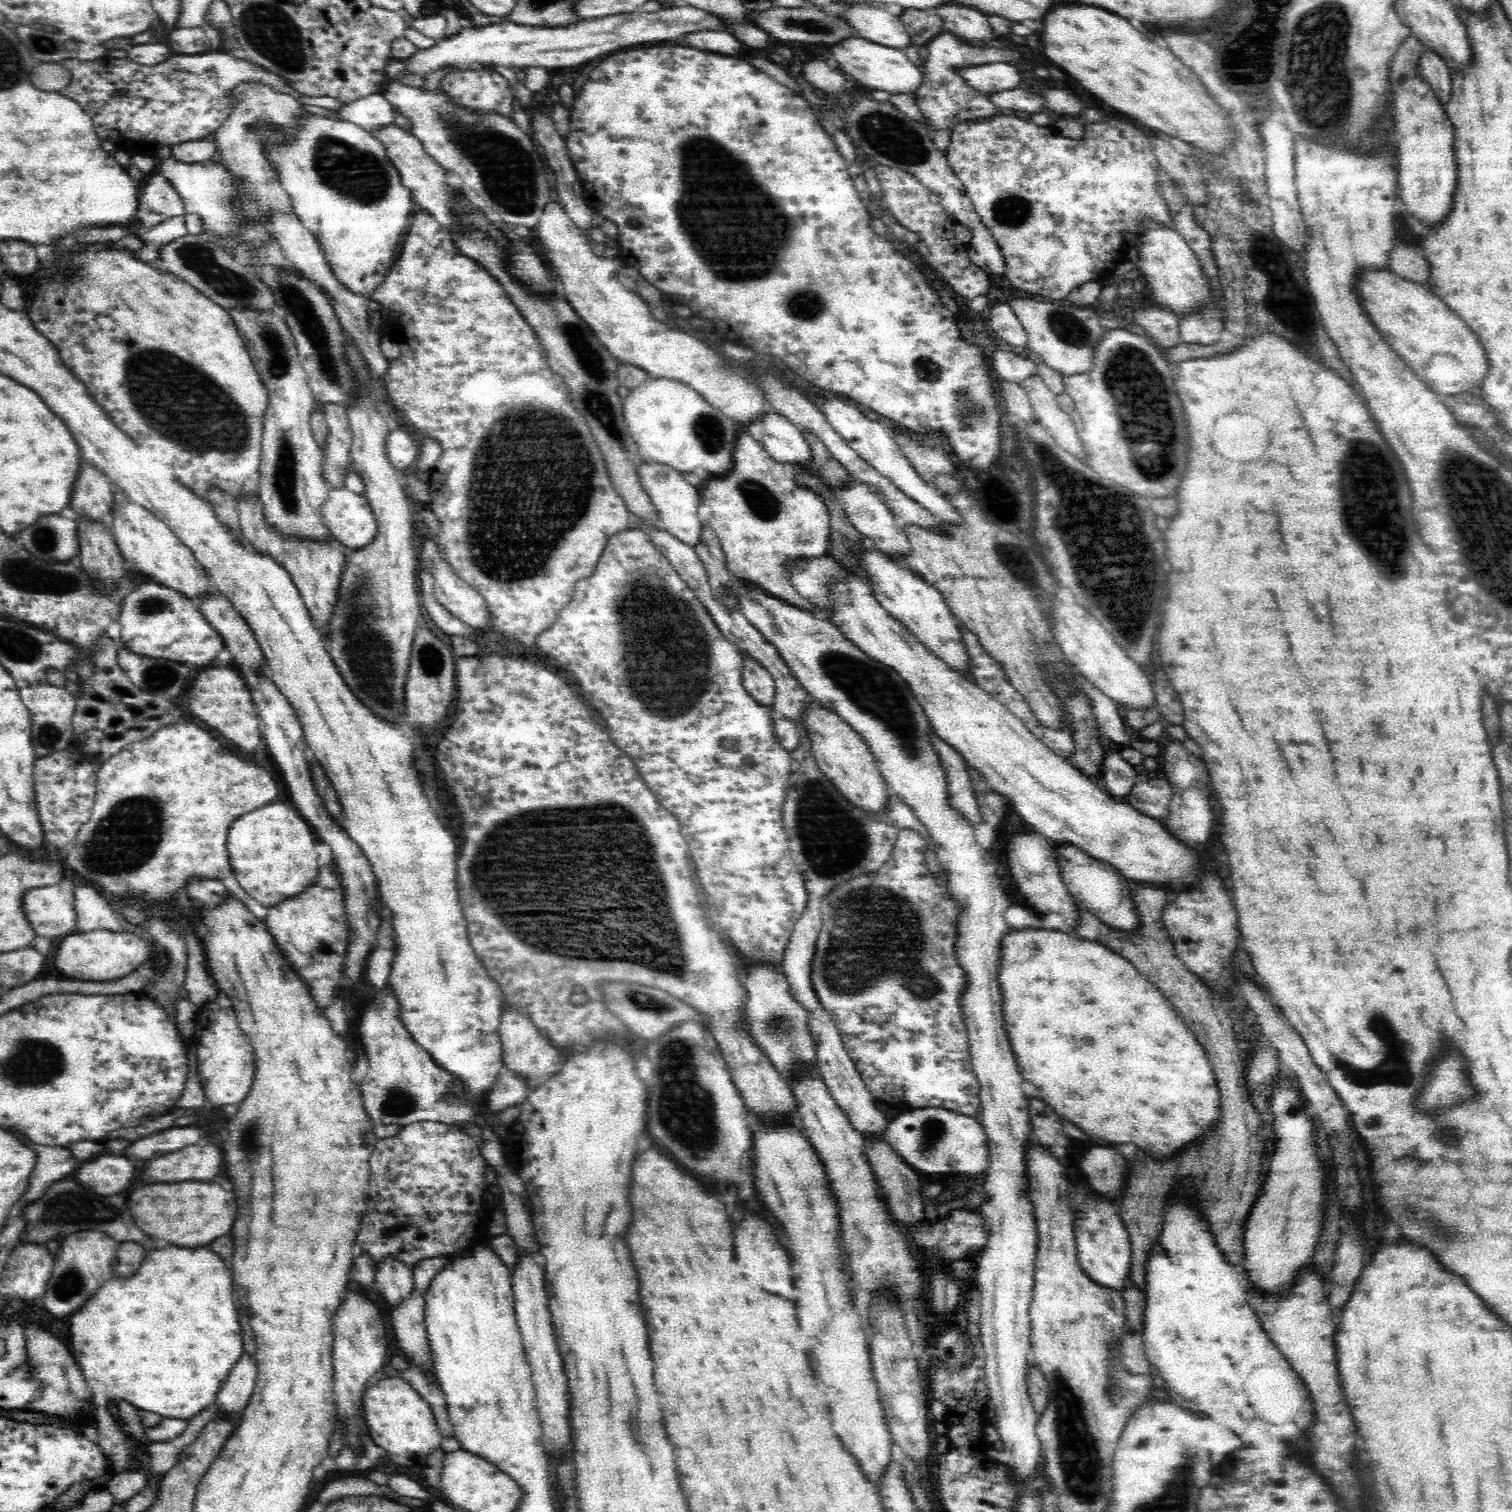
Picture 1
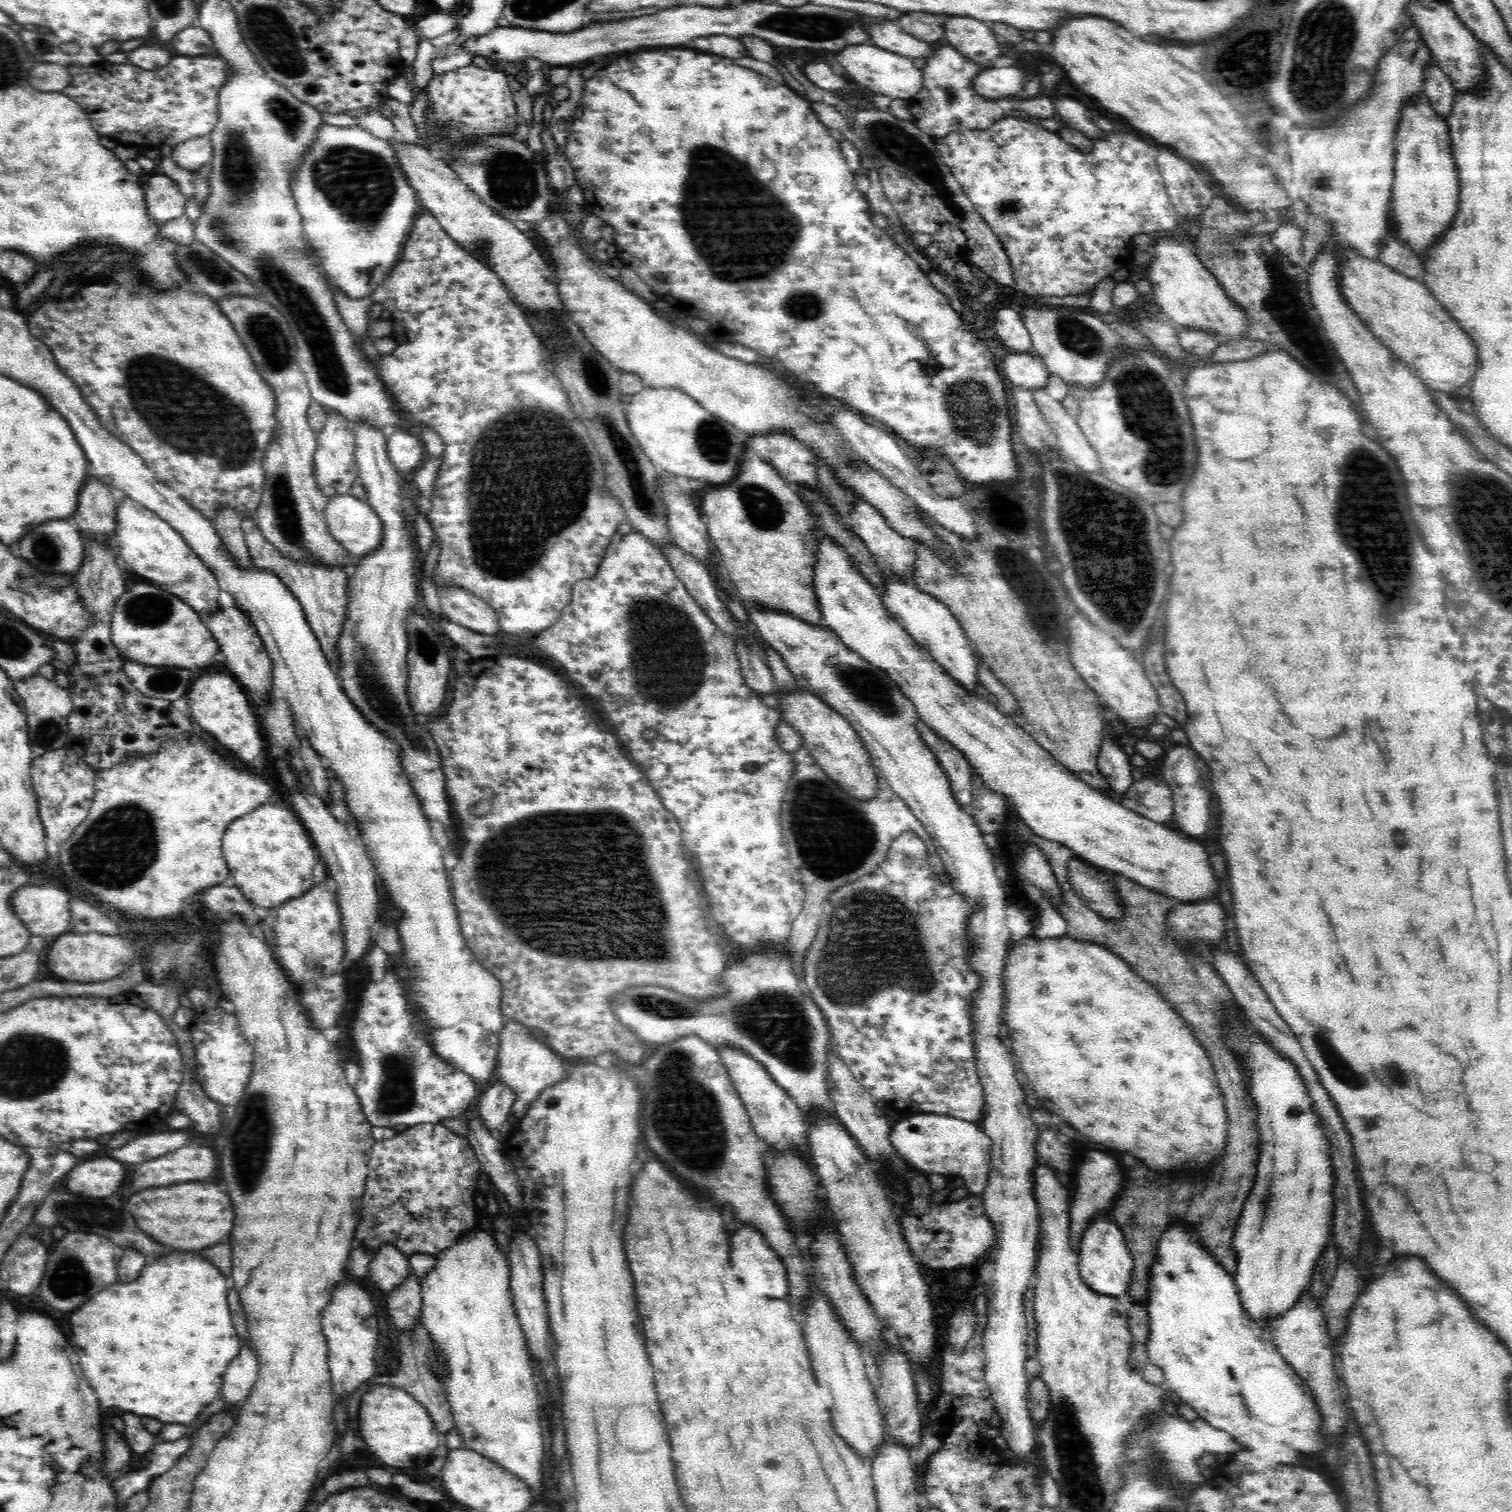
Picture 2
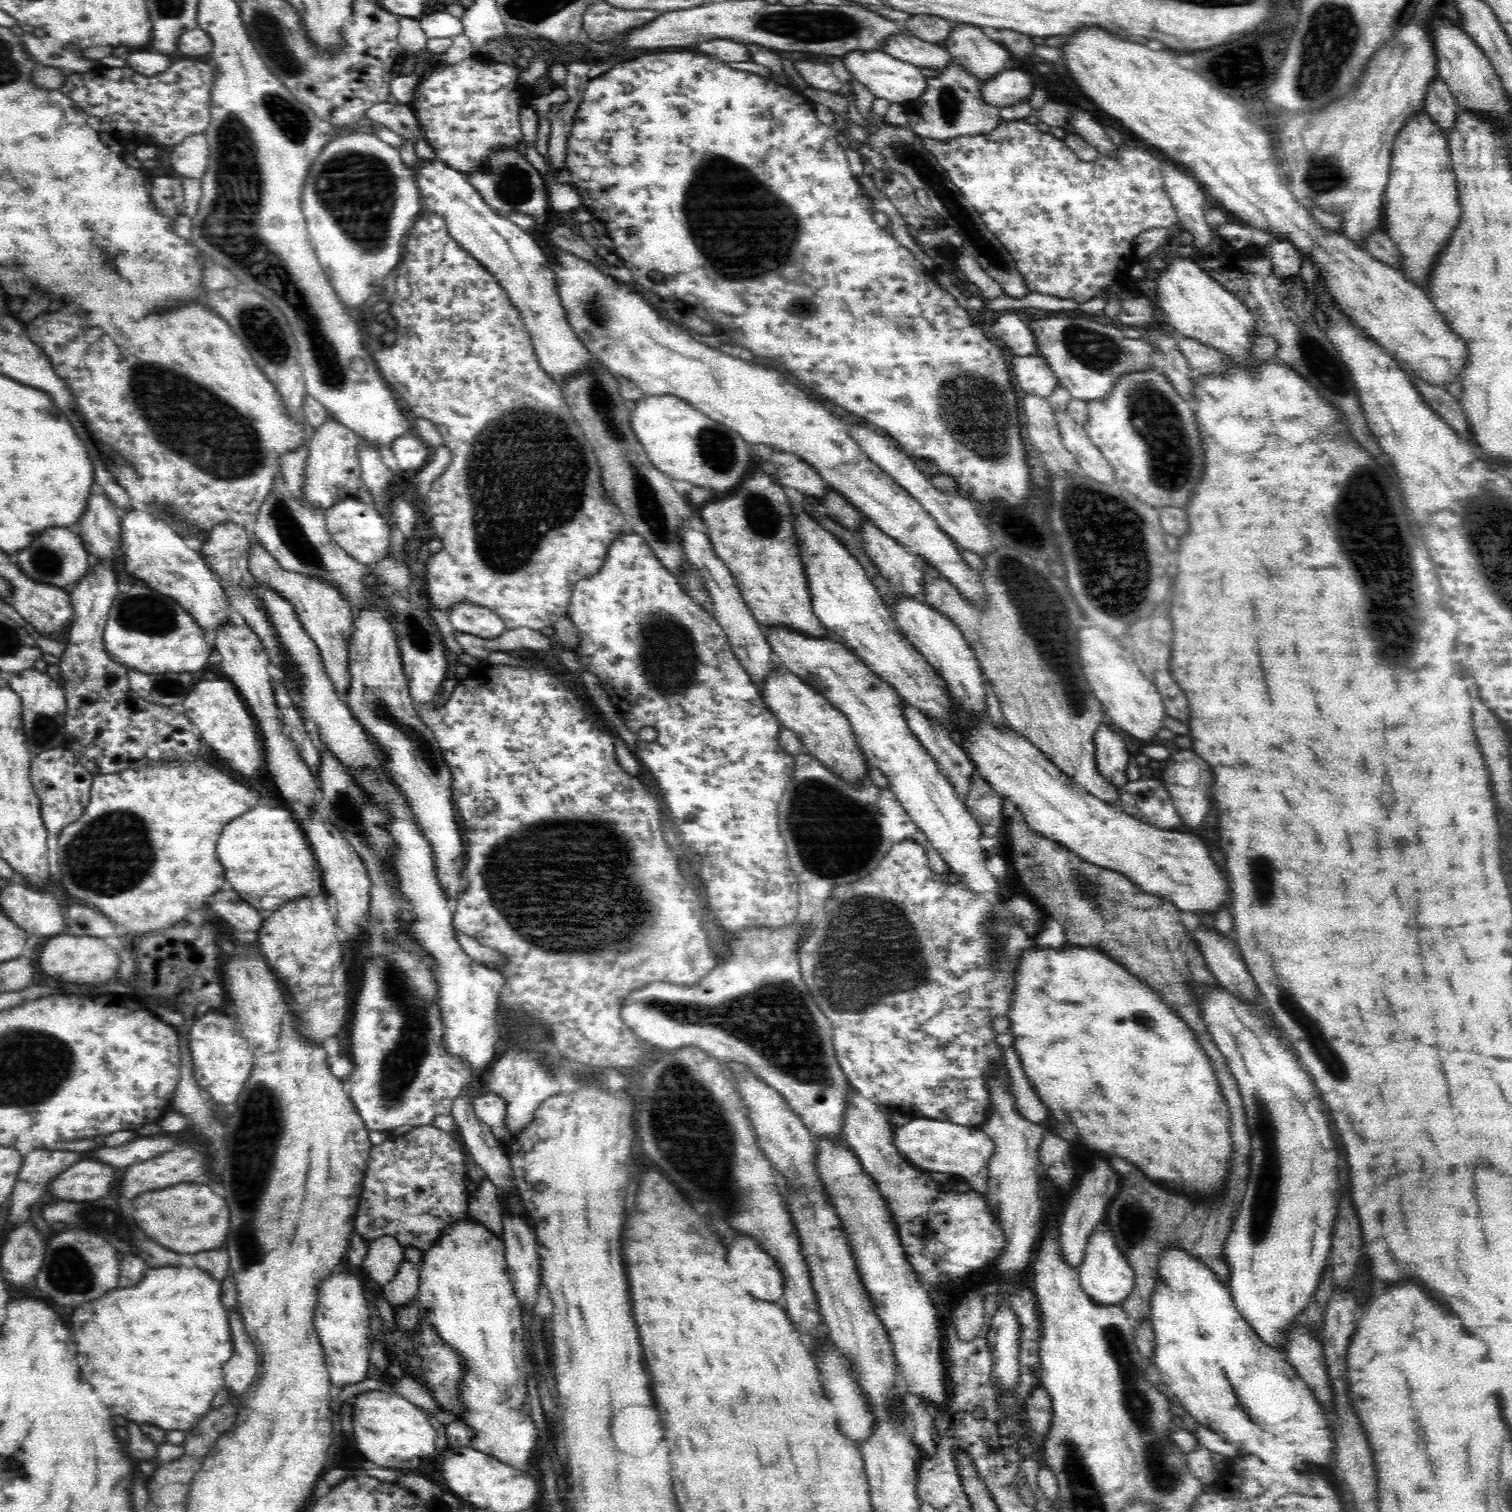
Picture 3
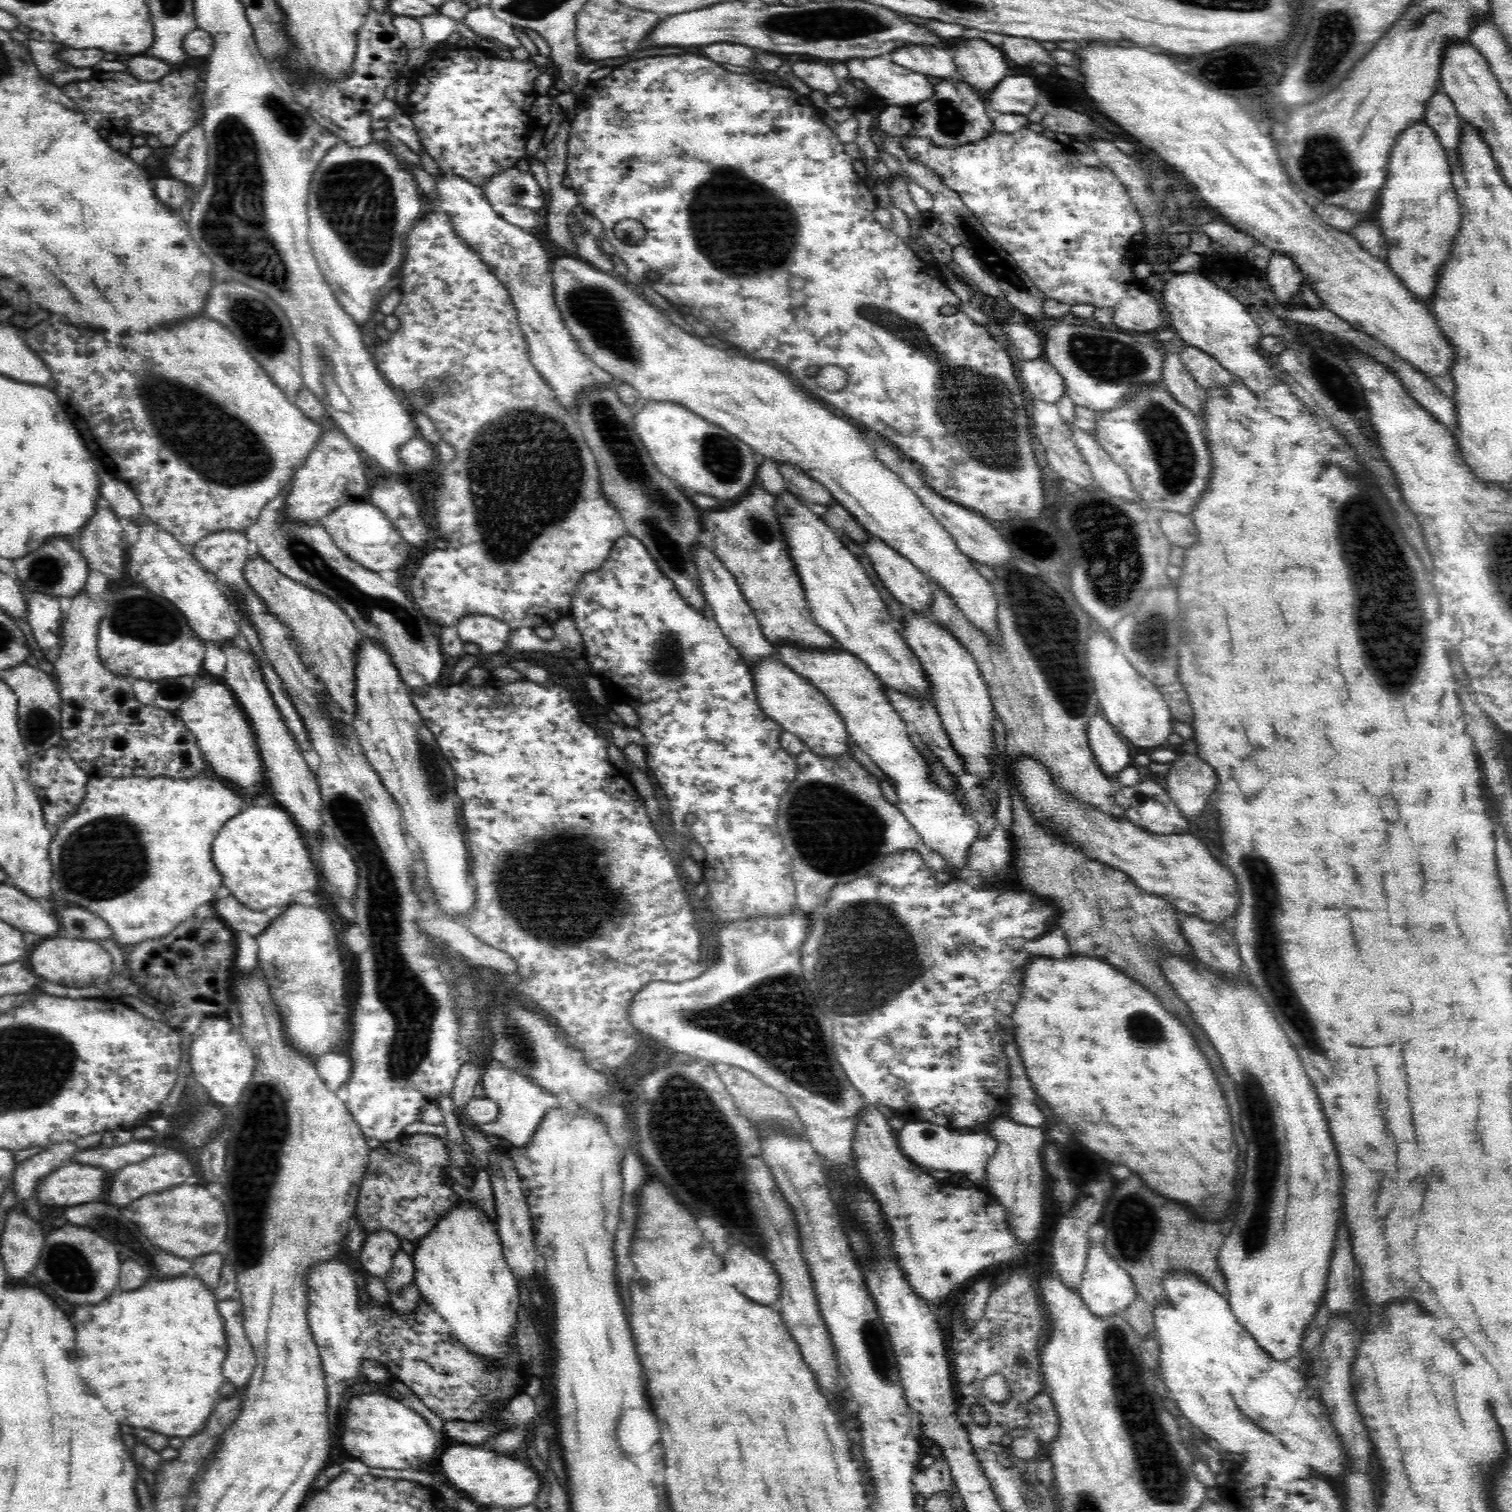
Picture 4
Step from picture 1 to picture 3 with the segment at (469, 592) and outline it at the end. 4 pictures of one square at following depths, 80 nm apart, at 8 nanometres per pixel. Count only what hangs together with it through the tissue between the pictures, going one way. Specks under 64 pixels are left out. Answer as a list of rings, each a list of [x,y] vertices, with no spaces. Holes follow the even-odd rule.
[[[462,601],[452,605],[447,615],[454,629],[465,634],[491,639],[507,632],[506,625],[498,614],[472,601]]]

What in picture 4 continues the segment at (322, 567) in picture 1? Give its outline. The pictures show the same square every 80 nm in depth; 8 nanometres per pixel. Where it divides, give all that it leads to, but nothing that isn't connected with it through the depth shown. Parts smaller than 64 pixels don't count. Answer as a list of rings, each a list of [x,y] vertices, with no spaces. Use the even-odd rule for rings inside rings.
[[[253,553],[245,564],[244,580],[267,608],[268,614],[280,622],[289,637],[290,646],[297,653],[305,670],[316,676],[321,686],[338,705],[345,716],[356,710],[356,651],[362,640],[362,633],[357,629],[348,615],[341,612],[332,600],[313,590],[298,585],[290,577],[284,577],[268,562],[262,561]]]

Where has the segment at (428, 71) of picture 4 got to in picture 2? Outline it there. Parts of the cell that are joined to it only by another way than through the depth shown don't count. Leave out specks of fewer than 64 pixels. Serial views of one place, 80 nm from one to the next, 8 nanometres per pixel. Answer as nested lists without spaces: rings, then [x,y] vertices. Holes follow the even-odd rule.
[[[463,66],[434,74],[428,92],[430,92],[430,104],[436,112],[436,118],[442,116],[446,120],[452,118],[454,124],[464,124],[468,130],[462,136],[482,136],[490,132],[516,132],[518,126],[518,112],[514,93],[508,87],[508,76],[494,70],[484,70],[476,66]]]

